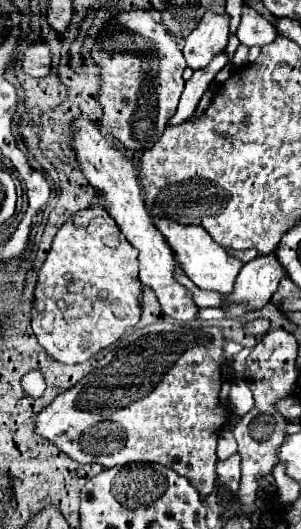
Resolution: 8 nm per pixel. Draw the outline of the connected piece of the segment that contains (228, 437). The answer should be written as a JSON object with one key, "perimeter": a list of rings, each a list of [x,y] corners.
{"perimeter":[[[229,429],[223,430],[218,438],[216,454],[218,461],[224,462],[237,452],[237,442]]]}

